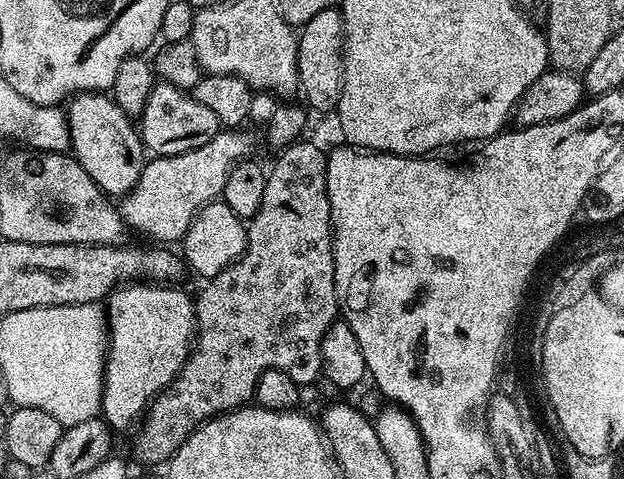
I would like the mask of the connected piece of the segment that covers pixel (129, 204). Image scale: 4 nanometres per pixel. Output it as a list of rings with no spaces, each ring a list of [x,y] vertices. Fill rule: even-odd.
[[[224,128],[214,140],[206,140],[202,148],[190,148],[190,152],[178,156],[149,157],[138,184],[134,184],[129,194],[123,195],[121,202],[124,203],[119,203],[125,227],[160,244],[179,243],[198,211],[223,195],[226,178],[234,167],[253,157],[252,138],[246,131],[244,128]]]

